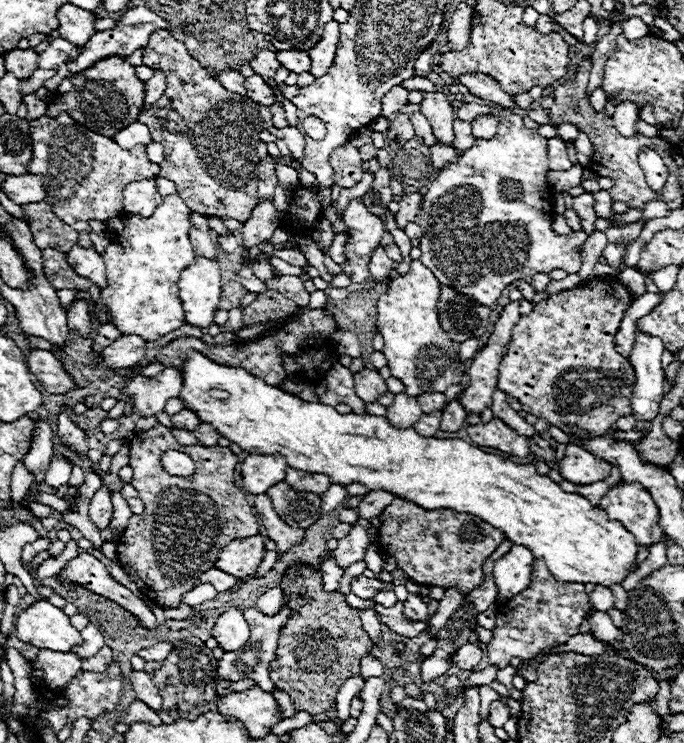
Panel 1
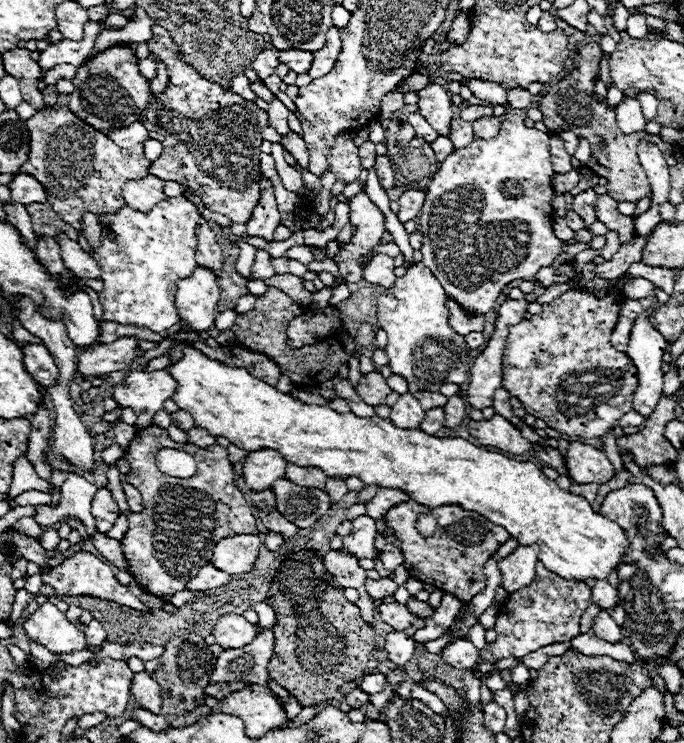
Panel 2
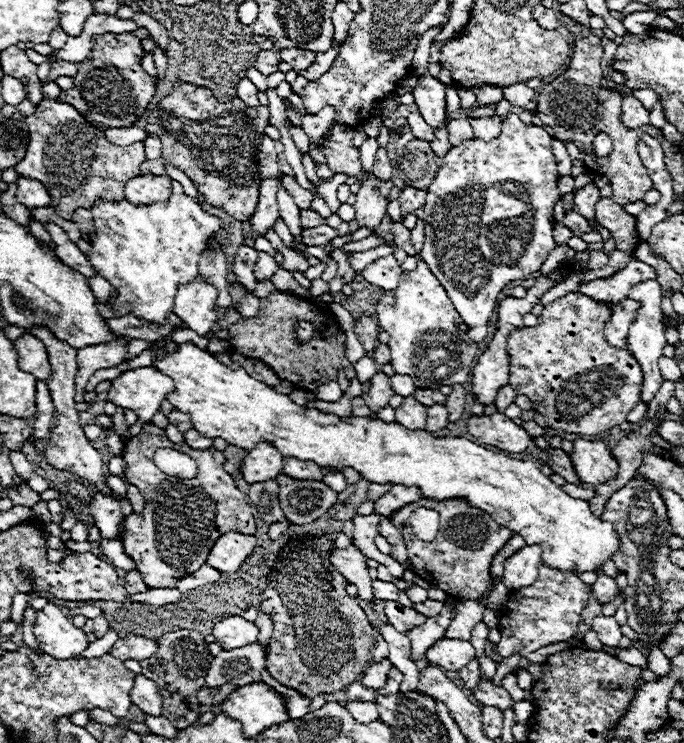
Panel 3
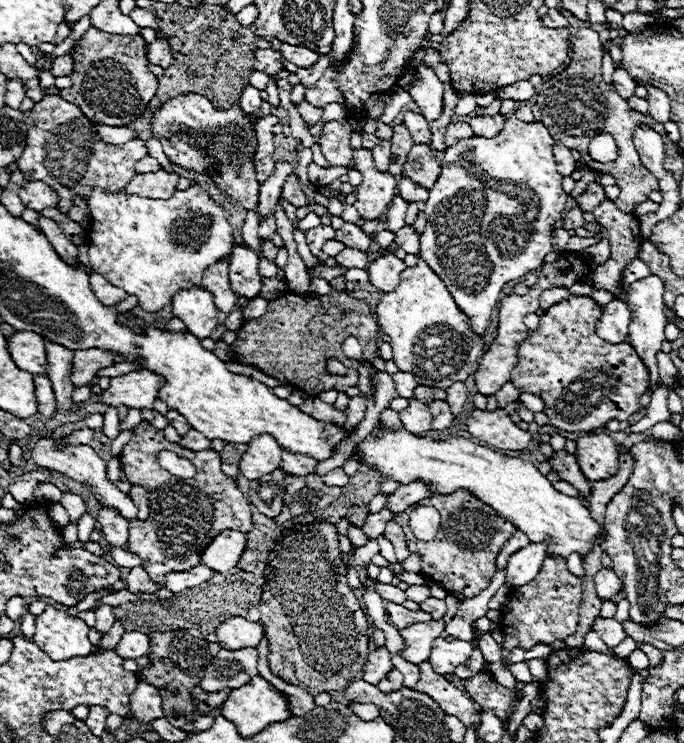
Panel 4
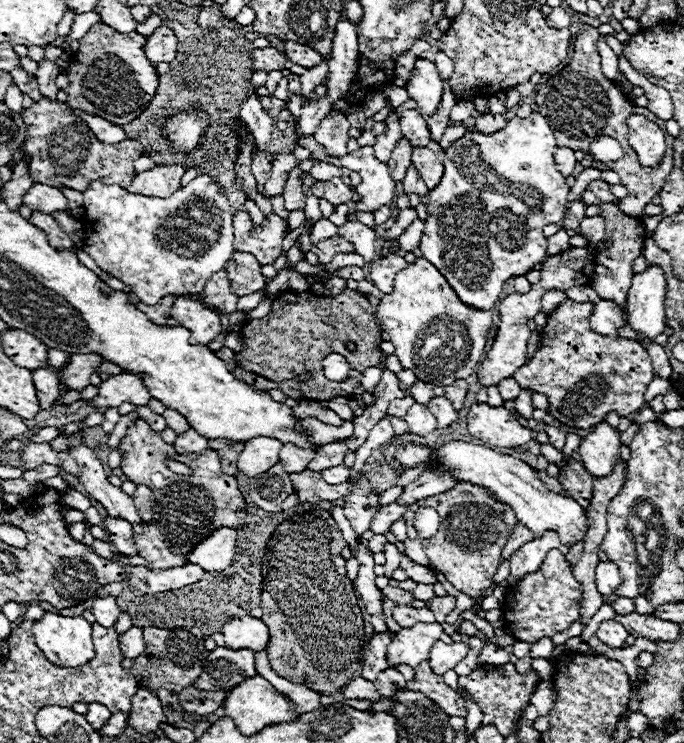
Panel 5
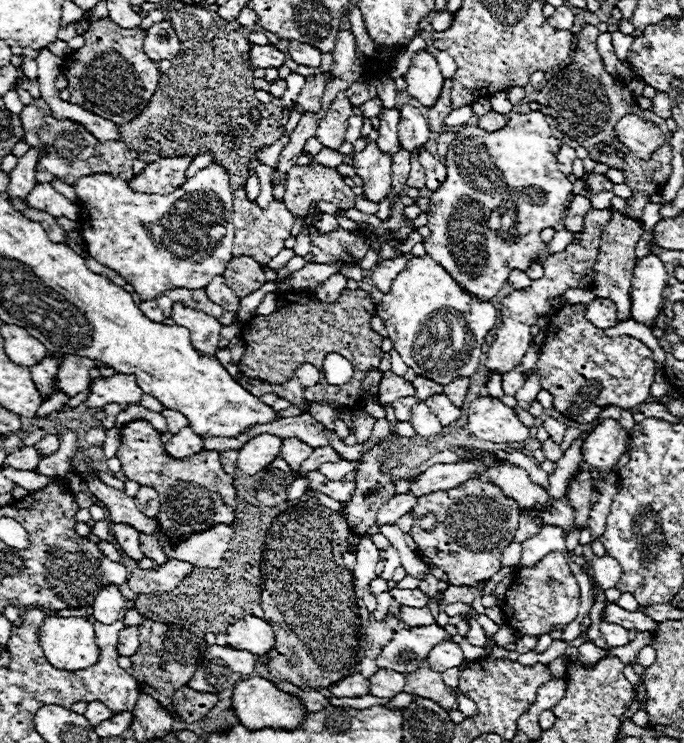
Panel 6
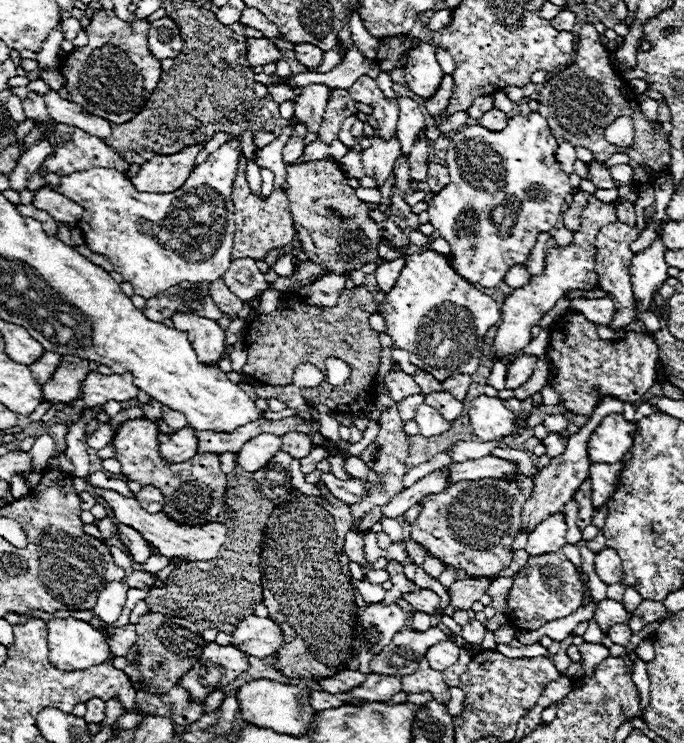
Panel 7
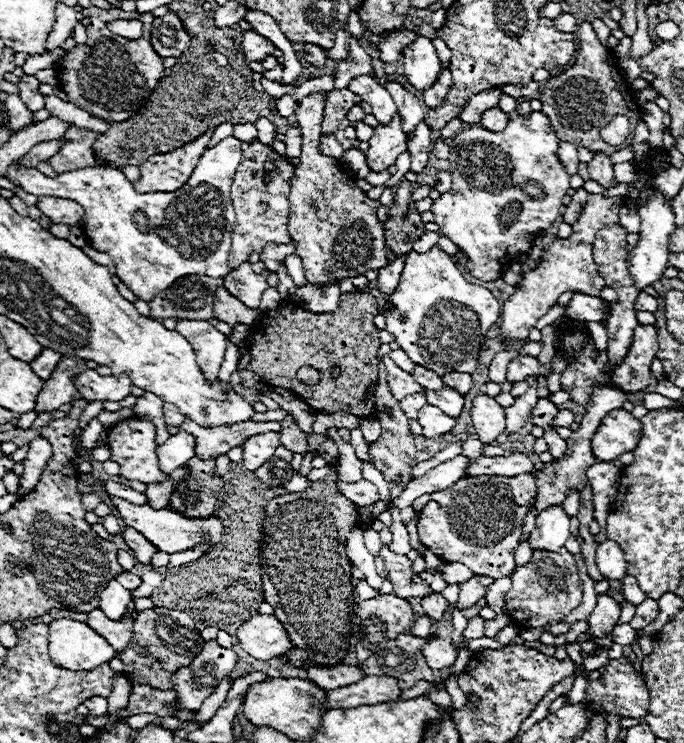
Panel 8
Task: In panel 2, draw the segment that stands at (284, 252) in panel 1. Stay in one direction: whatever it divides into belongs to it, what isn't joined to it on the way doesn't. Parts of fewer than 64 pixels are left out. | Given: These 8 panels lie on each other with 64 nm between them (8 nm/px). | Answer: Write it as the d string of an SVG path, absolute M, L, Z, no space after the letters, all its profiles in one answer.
M295 246L285 252L284 257L300 261L307 265L313 260L314 251L309 246Z

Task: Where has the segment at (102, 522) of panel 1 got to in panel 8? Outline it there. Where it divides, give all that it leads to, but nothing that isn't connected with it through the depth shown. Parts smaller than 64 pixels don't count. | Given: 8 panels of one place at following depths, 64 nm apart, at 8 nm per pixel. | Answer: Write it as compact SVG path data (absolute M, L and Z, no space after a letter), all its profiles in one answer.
M124 528L124 542L130 546L130 550L132 550L132 554L136 556L136 560L138 562L142 562L142 564L150 564L152 562L152 556L158 552L156 550L156 546L150 542L150 540L146 540L138 530L134 530L134 528Z

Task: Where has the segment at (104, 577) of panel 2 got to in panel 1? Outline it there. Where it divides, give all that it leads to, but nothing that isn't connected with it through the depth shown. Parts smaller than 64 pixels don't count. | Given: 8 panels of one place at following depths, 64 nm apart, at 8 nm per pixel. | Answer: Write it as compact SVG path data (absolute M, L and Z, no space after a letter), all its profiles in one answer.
M80 552L76 558L72 558L58 574L68 586L82 586L92 590L98 596L110 598L112 602L118 602L122 608L130 610L146 628L154 628L156 626L156 618L150 610L150 606L146 606L138 596L134 596L126 586L118 584L108 568L94 558L88 552Z

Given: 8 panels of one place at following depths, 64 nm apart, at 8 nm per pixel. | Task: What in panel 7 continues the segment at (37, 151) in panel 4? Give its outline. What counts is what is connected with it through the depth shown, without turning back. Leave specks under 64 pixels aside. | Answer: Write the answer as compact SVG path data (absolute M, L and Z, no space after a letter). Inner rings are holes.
M28 92L28 96L22 100L22 104L24 104L24 112L28 118L38 118L40 122L48 120L48 110L46 110L42 94ZM58 124L54 138L48 140L54 142L54 154L42 164L42 176L46 176L46 172L62 176L88 168L116 168L122 172L128 170L128 164L114 150L110 150L100 138L80 128Z

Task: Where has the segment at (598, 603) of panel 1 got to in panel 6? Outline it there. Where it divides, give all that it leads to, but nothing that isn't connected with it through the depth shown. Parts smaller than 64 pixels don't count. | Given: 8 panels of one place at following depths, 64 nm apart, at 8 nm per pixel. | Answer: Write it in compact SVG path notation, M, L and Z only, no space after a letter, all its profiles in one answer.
M604 554L604 556L594 558L594 574L596 574L598 584L604 590L608 590L608 588L614 588L618 584L622 568L620 568L616 558L612 558L610 554Z

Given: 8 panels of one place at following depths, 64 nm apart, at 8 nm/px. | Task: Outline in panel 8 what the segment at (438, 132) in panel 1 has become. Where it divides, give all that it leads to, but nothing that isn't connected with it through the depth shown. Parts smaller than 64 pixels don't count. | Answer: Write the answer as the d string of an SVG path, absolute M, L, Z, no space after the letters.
M418 36L414 44L402 50L404 76L416 90L424 90L432 86L440 72L440 58L432 44L432 40Z

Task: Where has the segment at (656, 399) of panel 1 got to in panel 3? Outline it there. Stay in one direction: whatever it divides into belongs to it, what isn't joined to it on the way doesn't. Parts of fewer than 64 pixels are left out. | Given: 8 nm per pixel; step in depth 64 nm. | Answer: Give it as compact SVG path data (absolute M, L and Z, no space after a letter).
M644 280L632 286L630 300L636 300L640 304L640 308L636 310L636 318L630 326L630 334L628 334L628 350L634 354L634 358L638 358L644 378L646 378L646 386L642 386L642 400L650 402L650 398L658 392L660 384L664 382L660 368L658 368L658 360L662 356L662 348L666 346L666 338L664 338L664 314L660 310L660 300L662 300L662 286L658 284L658 280Z

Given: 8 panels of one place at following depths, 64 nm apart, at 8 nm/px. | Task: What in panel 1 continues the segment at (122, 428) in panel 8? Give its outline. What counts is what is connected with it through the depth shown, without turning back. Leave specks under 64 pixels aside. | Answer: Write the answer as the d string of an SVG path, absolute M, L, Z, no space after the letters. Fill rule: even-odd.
M162 424L152 426L150 430L138 432L132 442L130 442L130 466L134 470L132 476L132 486L138 490L142 502L144 502L144 512L134 514L128 520L128 526L124 534L118 540L118 562L124 568L124 572L140 586L144 596L154 600L158 606L180 606L180 596L196 586L198 576L214 566L218 560L218 552L226 542L232 542L234 538L246 538L260 534L258 518L254 514L254 508L246 502L246 494L236 488L234 484L234 466L238 458L230 452L230 448L222 446L180 446L176 438L170 434L168 428ZM166 450L180 450L186 452L194 458L196 462L196 472L188 478L180 476L170 476L164 472L160 464L160 454Z

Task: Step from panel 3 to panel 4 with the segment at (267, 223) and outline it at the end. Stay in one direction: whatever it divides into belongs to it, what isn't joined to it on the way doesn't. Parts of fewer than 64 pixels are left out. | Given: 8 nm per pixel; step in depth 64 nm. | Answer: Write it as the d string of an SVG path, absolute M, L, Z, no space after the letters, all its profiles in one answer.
M276 162L276 170L272 172L272 176L260 184L260 202L258 202L258 212L264 218L266 214L274 214L274 204L282 194L282 186L286 176L290 176L294 172L294 164L292 162Z

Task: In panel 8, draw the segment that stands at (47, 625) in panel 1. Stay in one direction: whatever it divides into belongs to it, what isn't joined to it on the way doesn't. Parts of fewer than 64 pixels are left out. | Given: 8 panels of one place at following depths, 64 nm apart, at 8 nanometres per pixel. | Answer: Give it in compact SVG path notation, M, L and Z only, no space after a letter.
M60 618L48 626L48 654L56 666L88 672L116 656L114 648L84 622Z

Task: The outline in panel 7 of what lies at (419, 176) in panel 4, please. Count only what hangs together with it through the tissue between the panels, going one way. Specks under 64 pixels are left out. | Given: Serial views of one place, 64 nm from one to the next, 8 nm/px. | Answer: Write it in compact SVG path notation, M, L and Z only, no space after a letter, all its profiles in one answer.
M428 164L428 184L430 184L430 190L432 192L438 192L442 188L446 188L446 184L450 182L450 176L448 176L448 170L440 164Z

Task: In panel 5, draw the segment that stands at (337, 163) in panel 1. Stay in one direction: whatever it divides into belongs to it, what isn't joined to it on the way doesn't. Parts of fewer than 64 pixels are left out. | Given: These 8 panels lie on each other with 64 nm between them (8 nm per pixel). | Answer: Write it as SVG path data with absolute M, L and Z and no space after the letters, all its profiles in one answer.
M330 110L330 114L320 122L320 126L314 132L314 138L318 144L326 148L330 156L344 156L348 154L346 142L348 142L348 118L340 110Z

